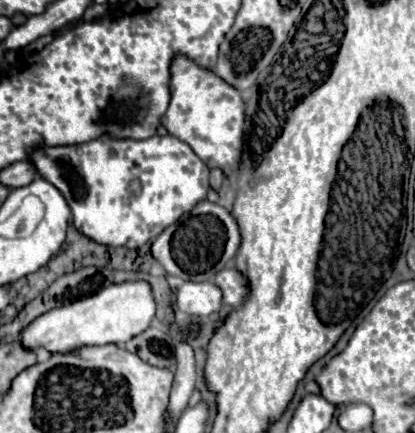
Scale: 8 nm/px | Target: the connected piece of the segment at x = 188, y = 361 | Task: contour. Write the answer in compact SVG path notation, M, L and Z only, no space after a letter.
M180 341L174 349L174 357L176 357L176 373L174 373L174 385L172 385L168 409L174 417L180 417L190 401L190 395L194 391L194 379L196 379L194 353L190 343Z

